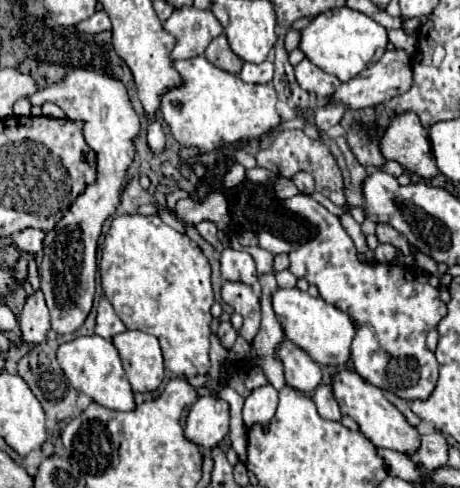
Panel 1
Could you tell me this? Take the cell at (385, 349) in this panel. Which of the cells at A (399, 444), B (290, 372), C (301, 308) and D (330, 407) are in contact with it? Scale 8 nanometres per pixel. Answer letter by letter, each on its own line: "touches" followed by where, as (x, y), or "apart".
A: touches (368, 381)
B: apart
C: touches (349, 315)
D: apart

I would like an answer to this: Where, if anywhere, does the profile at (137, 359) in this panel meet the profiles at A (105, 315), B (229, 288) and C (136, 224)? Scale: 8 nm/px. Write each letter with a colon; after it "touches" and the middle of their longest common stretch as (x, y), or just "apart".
A: touches (118, 333)
B: apart
C: touches (158, 344)

